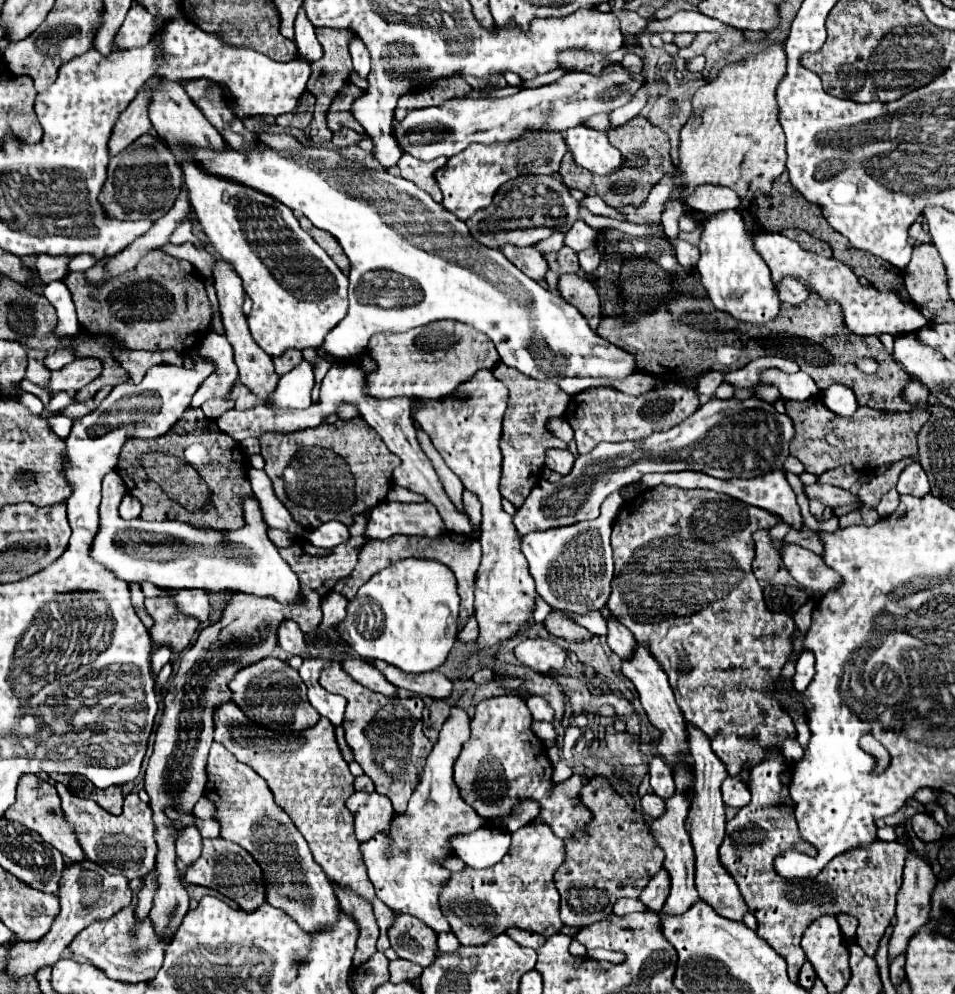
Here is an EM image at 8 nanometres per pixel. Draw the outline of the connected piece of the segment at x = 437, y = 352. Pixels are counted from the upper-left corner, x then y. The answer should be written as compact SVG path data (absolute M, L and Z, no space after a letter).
M435 321L405 333L377 333L371 337L367 353L379 365L377 371L367 375L369 395L375 399L389 399L389 397L401 397L401 395L441 399L453 393L457 385L469 381L469 377L473 377L473 373L477 373L479 369L493 369L499 363L499 353L493 347L493 341L489 341L489 337L485 337L485 333L481 333L479 329L461 325L459 321Z

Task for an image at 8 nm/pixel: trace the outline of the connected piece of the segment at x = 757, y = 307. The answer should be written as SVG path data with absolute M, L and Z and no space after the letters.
M719 211L705 219L699 251L701 259L697 269L701 273L701 283L717 309L729 313L739 321L749 321L755 325L767 323L779 315L781 301L773 287L769 267L755 251L745 221L737 211Z

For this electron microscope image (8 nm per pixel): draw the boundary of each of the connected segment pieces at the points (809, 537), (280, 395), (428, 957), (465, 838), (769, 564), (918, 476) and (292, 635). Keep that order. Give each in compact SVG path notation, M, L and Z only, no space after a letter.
M791 529L791 531L785 535L783 543L797 543L797 545L801 545L801 547L805 547L805 549L811 549L811 551L817 553L817 555L823 553L823 543L821 543L819 535L817 535L815 531L809 531L809 529L805 529L805 531L793 531L793 529Z
M301 361L293 371L279 379L279 385L271 397L271 405L279 409L305 409L311 405L311 389L315 385L313 365Z
M395 913L395 925L389 929L389 941L399 959L413 961L423 969L437 957L437 933L411 915Z
M481 827L473 833L453 837L453 855L473 869L493 867L503 859L511 845L511 833L501 827Z
M759 529L753 533L755 539L755 561L753 561L753 573L757 579L771 579L781 563L781 553L777 551L777 547L773 545L769 531L767 529Z
M919 463L909 465L901 473L899 483L897 483L897 491L901 495L907 493L907 495L915 495L915 497L925 497L925 493L929 493L929 481L927 481L927 475Z
M281 621L281 629L277 629L279 645L291 653L291 655L305 655L309 651L307 643L303 641L303 633L297 623L293 621Z

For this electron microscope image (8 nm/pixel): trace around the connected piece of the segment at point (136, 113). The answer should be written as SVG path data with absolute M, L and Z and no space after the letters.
M145 91L137 93L137 97L131 101L131 105L119 115L113 133L109 137L109 157L115 157L121 153L125 147L129 147L135 139L139 139L145 133L151 133L153 125L147 117L147 107L149 107L149 95Z

